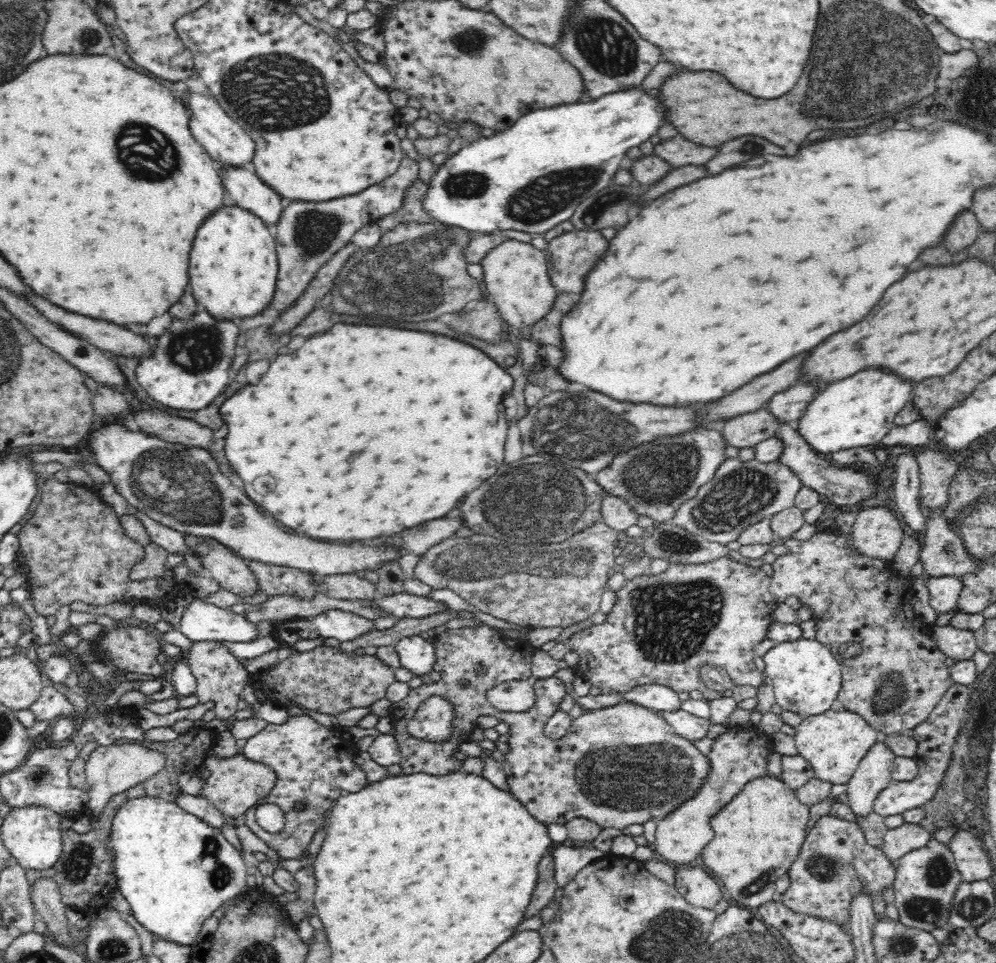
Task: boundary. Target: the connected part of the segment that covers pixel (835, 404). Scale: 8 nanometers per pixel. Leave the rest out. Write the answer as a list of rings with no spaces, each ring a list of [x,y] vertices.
[[[864,370],[858,376],[830,383],[816,393],[806,413],[795,423],[798,434],[820,456],[851,448],[874,446],[895,425],[894,418],[910,400],[912,383],[882,370]]]

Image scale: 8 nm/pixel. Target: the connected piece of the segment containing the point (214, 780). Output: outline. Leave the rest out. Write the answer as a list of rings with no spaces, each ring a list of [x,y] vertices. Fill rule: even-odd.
[[[240,752],[237,756],[220,758],[218,754],[208,755],[201,769],[203,774],[202,796],[207,798],[222,813],[234,819],[242,817],[250,808],[270,795],[278,775],[270,766],[252,761]]]

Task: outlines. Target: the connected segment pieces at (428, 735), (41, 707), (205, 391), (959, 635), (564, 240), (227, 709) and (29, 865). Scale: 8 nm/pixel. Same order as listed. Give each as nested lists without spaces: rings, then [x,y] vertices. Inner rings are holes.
[[[434,695],[420,702],[414,718],[407,722],[407,728],[420,741],[445,743],[455,731],[456,719],[455,704],[445,696]]]
[[[52,686],[41,690],[41,697],[30,706],[37,720],[55,720],[59,717],[81,717],[74,705]]]
[[[208,311],[196,314],[190,320],[173,320],[170,330],[158,337],[153,357],[140,359],[136,368],[139,384],[154,401],[175,410],[202,410],[228,386],[230,365],[237,348],[239,329],[234,321],[213,318]]]
[[[950,624],[933,626],[930,638],[942,653],[957,661],[970,660],[979,649],[972,630],[959,629]]]
[[[574,229],[563,233],[548,242],[547,253],[550,259],[550,279],[556,291],[568,294],[580,294],[584,292],[586,276],[592,272],[592,268],[609,251],[609,241],[600,231],[583,231]]]
[[[218,641],[195,642],[194,646],[189,650],[189,656],[185,661],[187,661],[197,680],[196,695],[198,704],[215,702],[215,718],[218,720],[226,721],[230,716],[234,716],[238,710],[238,702],[242,698],[242,690],[249,683],[246,662],[234,657]]]
[[[43,806],[16,807],[6,816],[1,827],[1,839],[11,852],[13,862],[25,869],[42,871],[52,868],[62,852],[62,817]]]

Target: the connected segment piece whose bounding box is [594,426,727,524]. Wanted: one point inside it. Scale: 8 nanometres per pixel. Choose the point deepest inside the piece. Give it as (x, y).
(656, 478)

